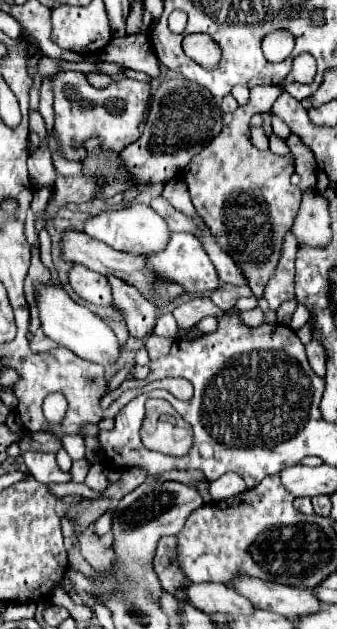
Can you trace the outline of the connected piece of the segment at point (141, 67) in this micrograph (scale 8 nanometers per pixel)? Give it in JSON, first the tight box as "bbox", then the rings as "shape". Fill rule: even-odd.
{"bbox":[97,35,159,77],"shape":[[[125,35],[111,39],[103,51],[97,53],[99,61],[115,63],[123,69],[143,71],[149,77],[159,77],[159,61],[153,53],[151,41],[147,35]]]}

